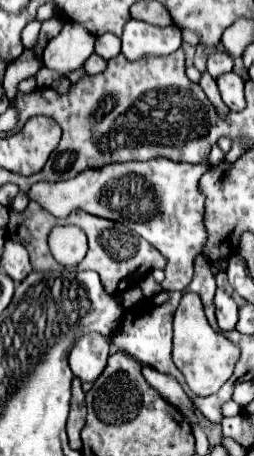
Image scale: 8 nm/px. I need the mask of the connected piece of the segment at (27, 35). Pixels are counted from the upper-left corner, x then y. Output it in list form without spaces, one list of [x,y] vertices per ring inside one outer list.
[[[34,20],[30,22],[24,30],[22,30],[22,44],[24,48],[34,48],[36,40],[38,40],[38,32],[40,32],[40,22]]]

